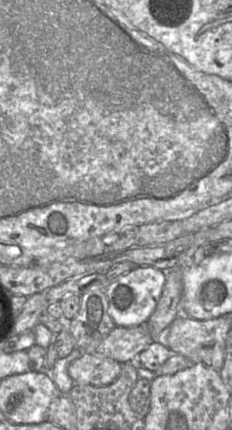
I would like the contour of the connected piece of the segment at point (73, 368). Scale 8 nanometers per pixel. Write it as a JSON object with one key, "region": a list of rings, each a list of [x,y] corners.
{"region":[[[83,353],[68,367],[74,384],[103,387],[120,375],[122,364],[100,354]]]}

